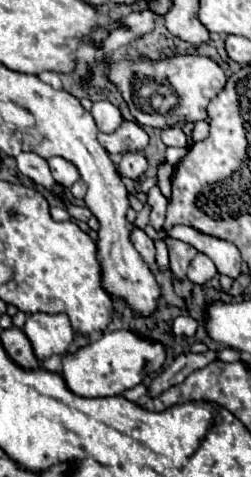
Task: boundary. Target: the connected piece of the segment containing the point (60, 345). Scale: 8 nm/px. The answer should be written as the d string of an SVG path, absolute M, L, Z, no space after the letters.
M31 314L27 316L23 332L31 340L33 352L39 360L53 354L65 354L73 342L73 328L65 314Z

